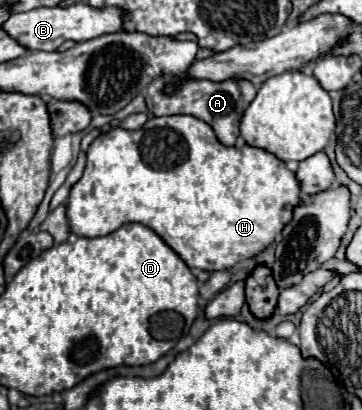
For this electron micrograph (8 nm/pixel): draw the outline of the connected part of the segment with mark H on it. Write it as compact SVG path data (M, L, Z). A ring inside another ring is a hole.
M173 115L173 117L153 117L149 119L143 129L139 131L125 131L125 129L111 129L109 133L99 135L89 151L87 151L87 167L83 177L79 179L79 183L71 189L69 195L69 205L67 205L67 219L69 219L69 227L75 235L79 237L103 237L109 235L113 231L117 231L123 223L143 223L149 229L153 229L191 269L201 269L201 271L227 271L231 267L235 267L241 261L253 259L255 255L259 255L261 251L265 251L277 235L281 235L283 227L291 223L293 219L293 209L299 205L299 189L301 183L297 179L297 175L293 171L287 169L287 165L277 159L273 153L249 147L249 145L241 145L241 147L225 147L217 141L217 137L213 135L213 129L201 121L195 119L191 115Z

